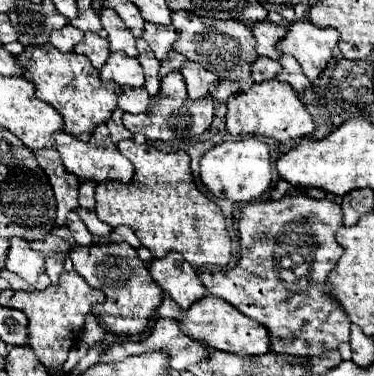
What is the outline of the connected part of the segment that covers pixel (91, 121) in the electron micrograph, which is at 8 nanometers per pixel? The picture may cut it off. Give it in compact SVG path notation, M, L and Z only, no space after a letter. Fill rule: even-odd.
M48 42L32 48L26 46L24 52L16 56L16 62L24 70L24 76L36 84L36 96L62 114L64 132L84 142L90 138L98 124L104 124L110 118L112 110L118 106L116 102L120 96L120 86L112 82L102 82L98 70L92 68L86 56L80 56L76 52L62 54Z

